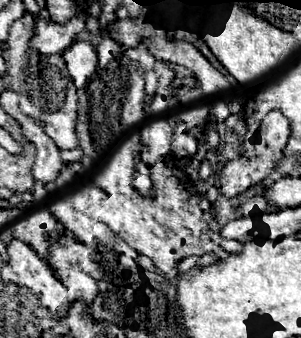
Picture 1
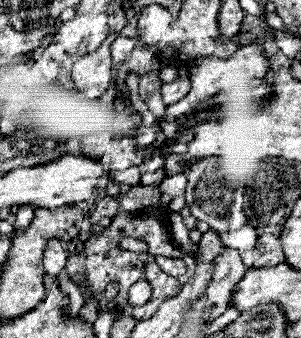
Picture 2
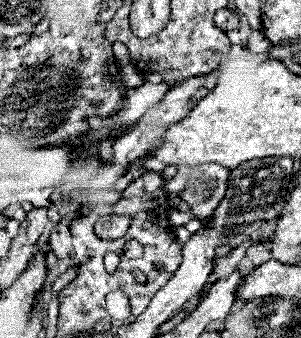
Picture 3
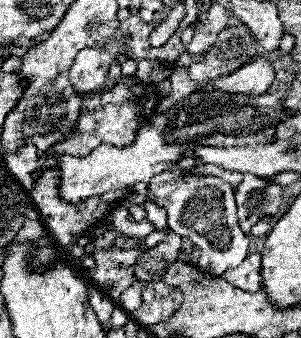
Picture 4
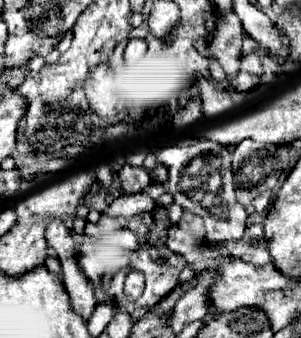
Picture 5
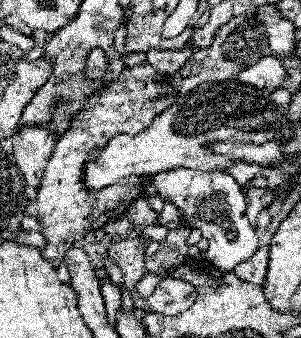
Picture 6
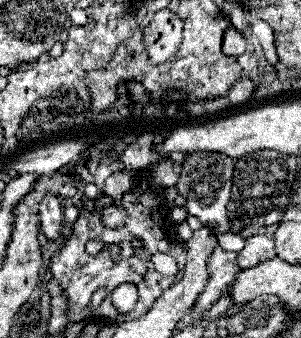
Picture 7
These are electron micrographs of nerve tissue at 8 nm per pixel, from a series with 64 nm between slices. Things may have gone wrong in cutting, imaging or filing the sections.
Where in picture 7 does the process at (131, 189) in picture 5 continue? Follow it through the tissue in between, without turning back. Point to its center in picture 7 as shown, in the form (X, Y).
(117, 185)

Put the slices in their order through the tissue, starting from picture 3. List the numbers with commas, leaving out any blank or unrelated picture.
3, 7, 2, 5, 4, 6, 1

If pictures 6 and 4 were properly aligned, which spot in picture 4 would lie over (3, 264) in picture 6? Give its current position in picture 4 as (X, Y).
(17, 254)

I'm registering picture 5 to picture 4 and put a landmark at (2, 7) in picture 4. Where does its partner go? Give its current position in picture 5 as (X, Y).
(18, 20)

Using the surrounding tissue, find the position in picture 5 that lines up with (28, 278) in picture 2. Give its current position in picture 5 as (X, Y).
(26, 247)

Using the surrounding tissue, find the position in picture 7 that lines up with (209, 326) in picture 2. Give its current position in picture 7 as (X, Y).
(202, 330)

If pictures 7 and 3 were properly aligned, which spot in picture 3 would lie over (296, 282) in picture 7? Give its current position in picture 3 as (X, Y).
(293, 287)

